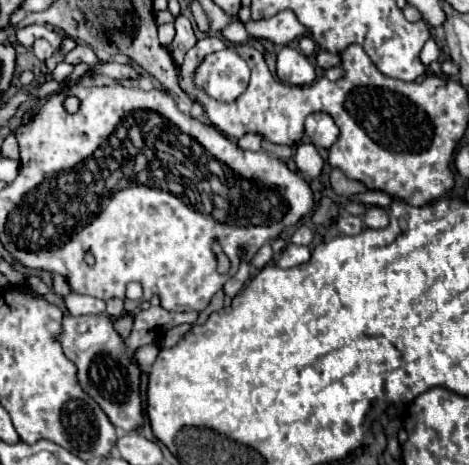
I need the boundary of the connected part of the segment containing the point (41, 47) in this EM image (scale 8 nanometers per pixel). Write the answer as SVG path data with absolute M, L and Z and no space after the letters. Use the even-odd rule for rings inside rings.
M37 39L37 41L33 43L33 51L35 51L37 59L41 59L41 61L49 59L49 57L55 53L55 49L53 49L45 39Z

